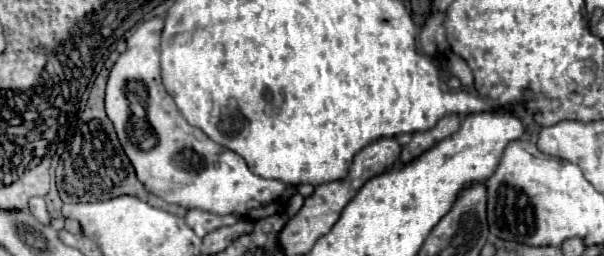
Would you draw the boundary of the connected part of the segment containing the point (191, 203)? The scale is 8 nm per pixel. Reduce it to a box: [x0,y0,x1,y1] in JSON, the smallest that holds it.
[106,16,296,220]

